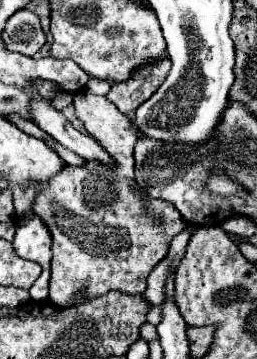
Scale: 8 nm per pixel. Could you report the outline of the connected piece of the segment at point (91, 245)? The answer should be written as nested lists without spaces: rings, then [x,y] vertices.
[[[79,92],[73,98],[75,116],[85,124],[85,130],[97,144],[117,160],[117,168],[109,168],[109,164],[97,164],[97,160],[85,160],[83,166],[67,166],[61,170],[49,184],[37,194],[34,201],[34,212],[45,220],[45,226],[49,228],[52,240],[51,277],[48,299],[56,306],[67,308],[73,294],[79,292],[79,288],[87,288],[87,298],[95,298],[101,294],[107,294],[109,290],[119,290],[125,294],[143,294],[147,288],[147,276],[149,272],[167,256],[169,242],[175,234],[179,234],[187,222],[181,218],[177,208],[165,200],[147,200],[141,204],[137,200],[137,192],[129,188],[133,178],[133,146],[137,142],[137,126],[133,120],[125,114],[121,114],[105,96]]]

